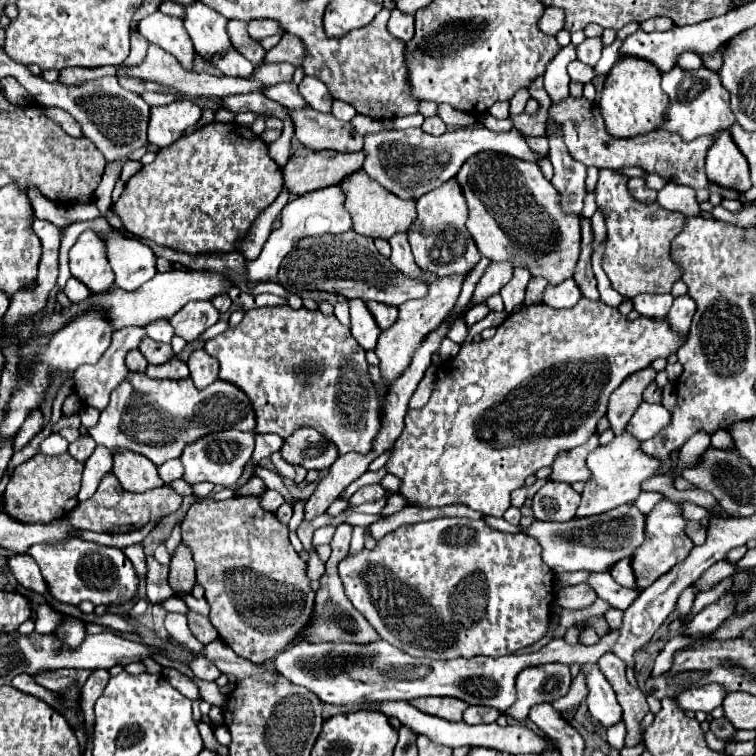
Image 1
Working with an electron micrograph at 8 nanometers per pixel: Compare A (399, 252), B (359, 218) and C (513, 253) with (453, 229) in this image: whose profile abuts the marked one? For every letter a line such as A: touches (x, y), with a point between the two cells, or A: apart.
A: touches (412, 253)
B: touches (416, 216)
C: touches (467, 217)

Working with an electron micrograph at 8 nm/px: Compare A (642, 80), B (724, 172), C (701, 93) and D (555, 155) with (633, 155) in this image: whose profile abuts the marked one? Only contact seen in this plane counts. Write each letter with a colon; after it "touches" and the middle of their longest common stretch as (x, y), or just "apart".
A: touches (620, 138)
B: touches (705, 159)
C: touches (685, 139)
D: touches (565, 143)

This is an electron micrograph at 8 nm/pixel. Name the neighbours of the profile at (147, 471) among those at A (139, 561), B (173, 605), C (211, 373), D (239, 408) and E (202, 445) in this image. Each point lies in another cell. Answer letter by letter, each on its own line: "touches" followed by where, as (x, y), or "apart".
A: apart
B: apart
C: apart
D: touches (138, 453)
E: apart

